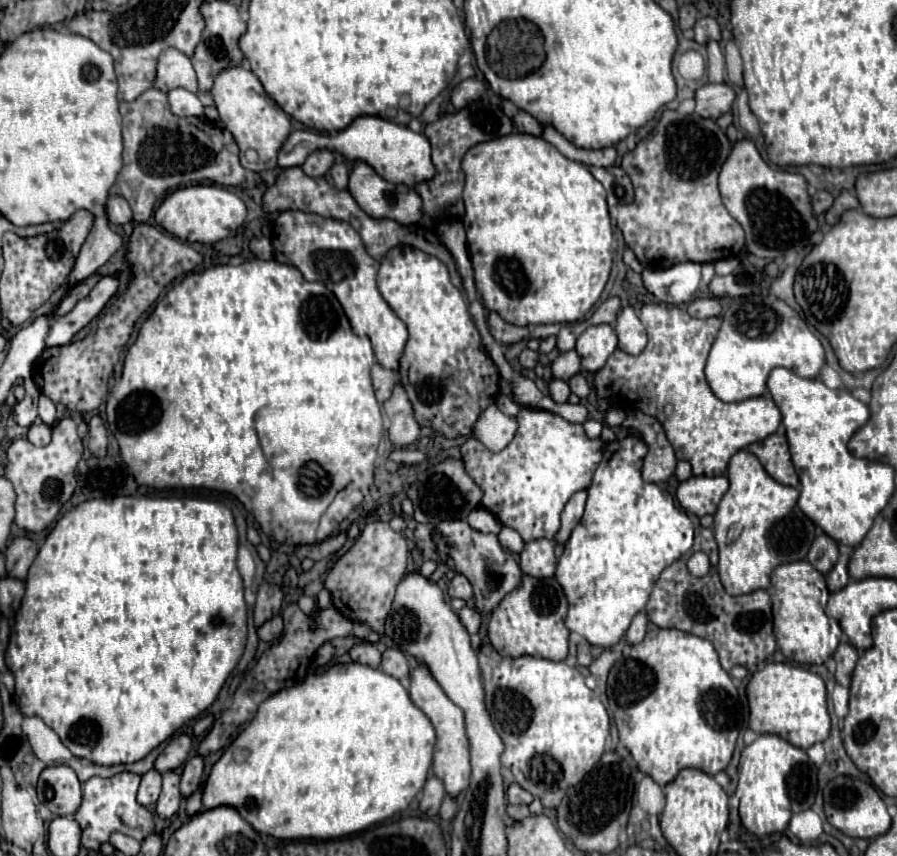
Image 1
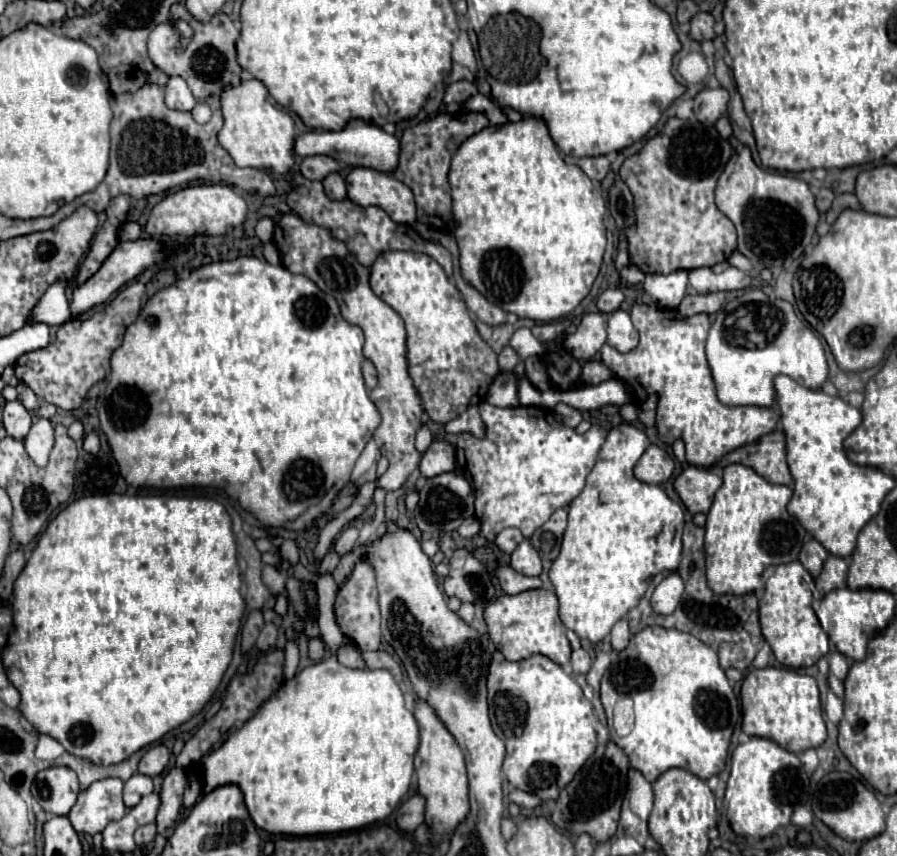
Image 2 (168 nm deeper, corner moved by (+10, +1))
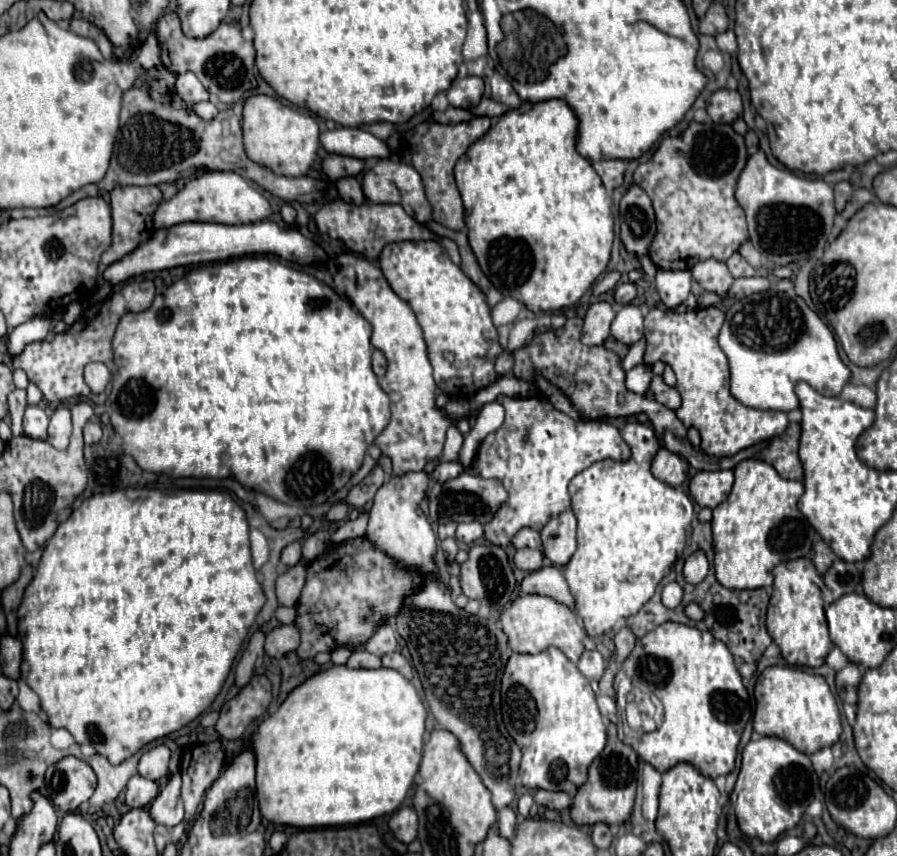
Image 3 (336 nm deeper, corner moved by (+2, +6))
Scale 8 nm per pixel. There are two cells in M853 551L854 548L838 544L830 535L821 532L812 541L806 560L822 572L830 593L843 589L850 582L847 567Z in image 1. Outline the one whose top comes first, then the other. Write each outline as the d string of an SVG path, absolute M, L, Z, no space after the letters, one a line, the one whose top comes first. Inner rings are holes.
M817 533L812 541L806 560L815 567L822 575L829 573L839 558L838 542L832 539L830 535Z
M838 544L839 558L834 567L830 569L829 573L824 575L826 579L826 586L830 593L839 591L846 587L850 582L850 576L848 575L848 564L854 548L847 545Z

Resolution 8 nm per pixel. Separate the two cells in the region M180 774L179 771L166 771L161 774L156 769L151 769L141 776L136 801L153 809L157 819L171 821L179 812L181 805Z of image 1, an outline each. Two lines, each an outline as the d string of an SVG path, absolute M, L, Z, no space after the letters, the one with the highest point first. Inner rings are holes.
M153 768L141 776L136 801L143 807L153 809L159 800L161 790L162 774Z
M166 771L162 774L162 790L159 800L153 808L157 819L161 820L163 817L163 819L167 819L165 822L171 821L173 816L179 812L181 799L179 771Z

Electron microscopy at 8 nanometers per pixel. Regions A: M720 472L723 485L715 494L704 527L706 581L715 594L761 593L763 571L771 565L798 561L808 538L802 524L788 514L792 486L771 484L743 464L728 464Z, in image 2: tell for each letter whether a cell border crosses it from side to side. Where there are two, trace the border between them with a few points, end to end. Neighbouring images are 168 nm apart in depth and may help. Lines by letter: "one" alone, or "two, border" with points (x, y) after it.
A: one

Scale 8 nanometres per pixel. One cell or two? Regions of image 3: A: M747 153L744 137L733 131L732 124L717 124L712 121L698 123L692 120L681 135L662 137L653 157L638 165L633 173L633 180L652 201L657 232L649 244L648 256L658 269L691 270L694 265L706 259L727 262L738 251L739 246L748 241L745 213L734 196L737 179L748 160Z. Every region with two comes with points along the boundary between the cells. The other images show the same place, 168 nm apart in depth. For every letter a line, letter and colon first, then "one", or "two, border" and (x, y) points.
A: one

